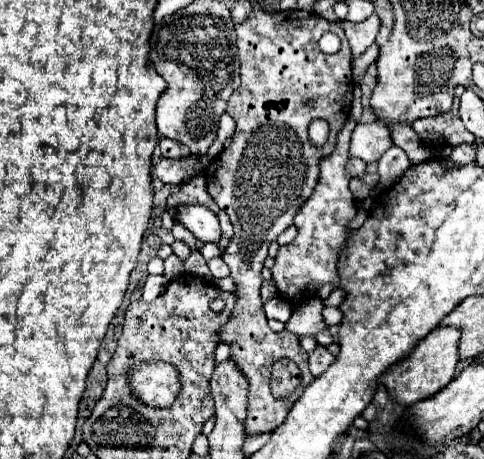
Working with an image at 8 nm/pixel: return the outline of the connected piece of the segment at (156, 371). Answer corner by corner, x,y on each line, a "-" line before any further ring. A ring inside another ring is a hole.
138,364
130,370
132,392
148,406
168,408
178,396
178,372
170,364

